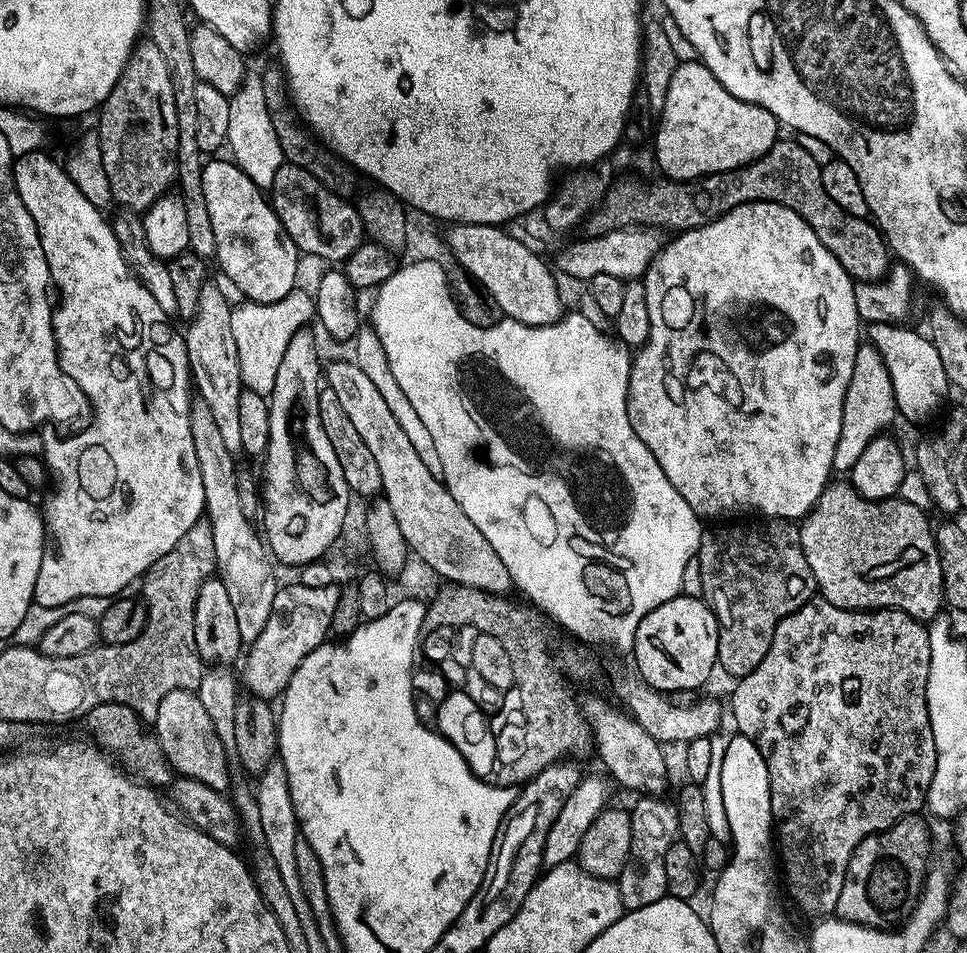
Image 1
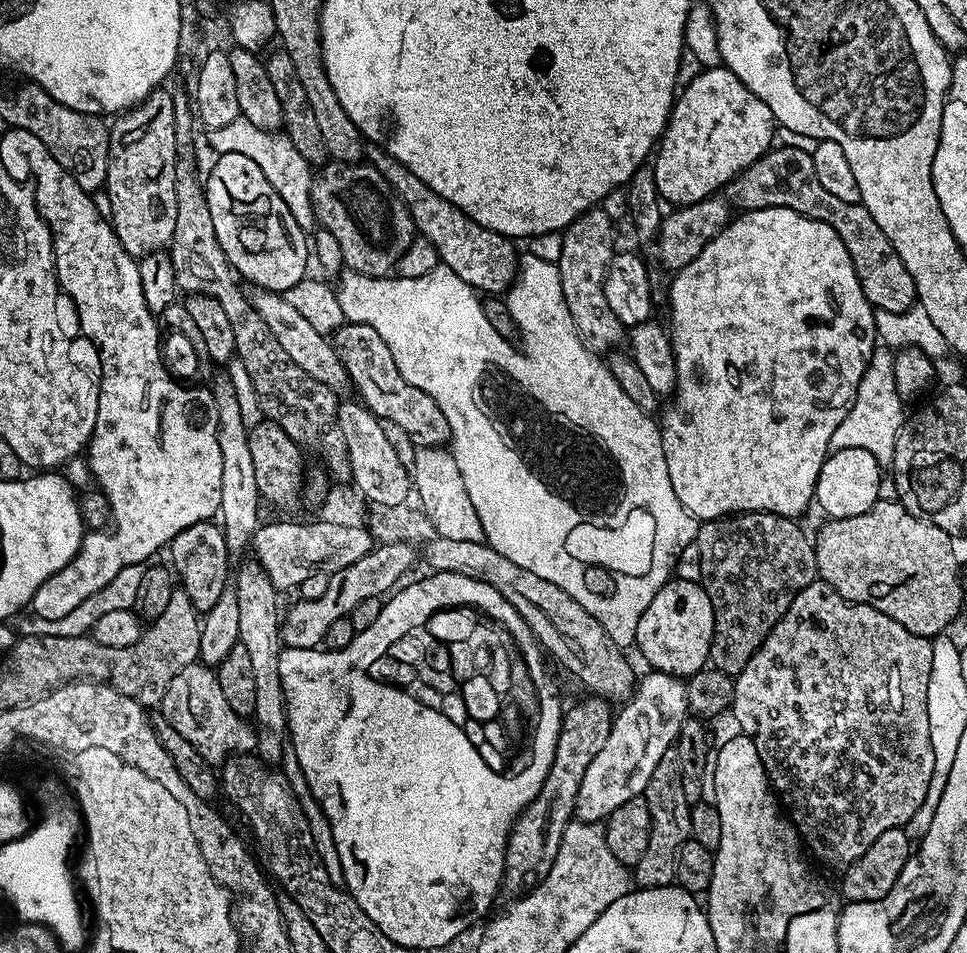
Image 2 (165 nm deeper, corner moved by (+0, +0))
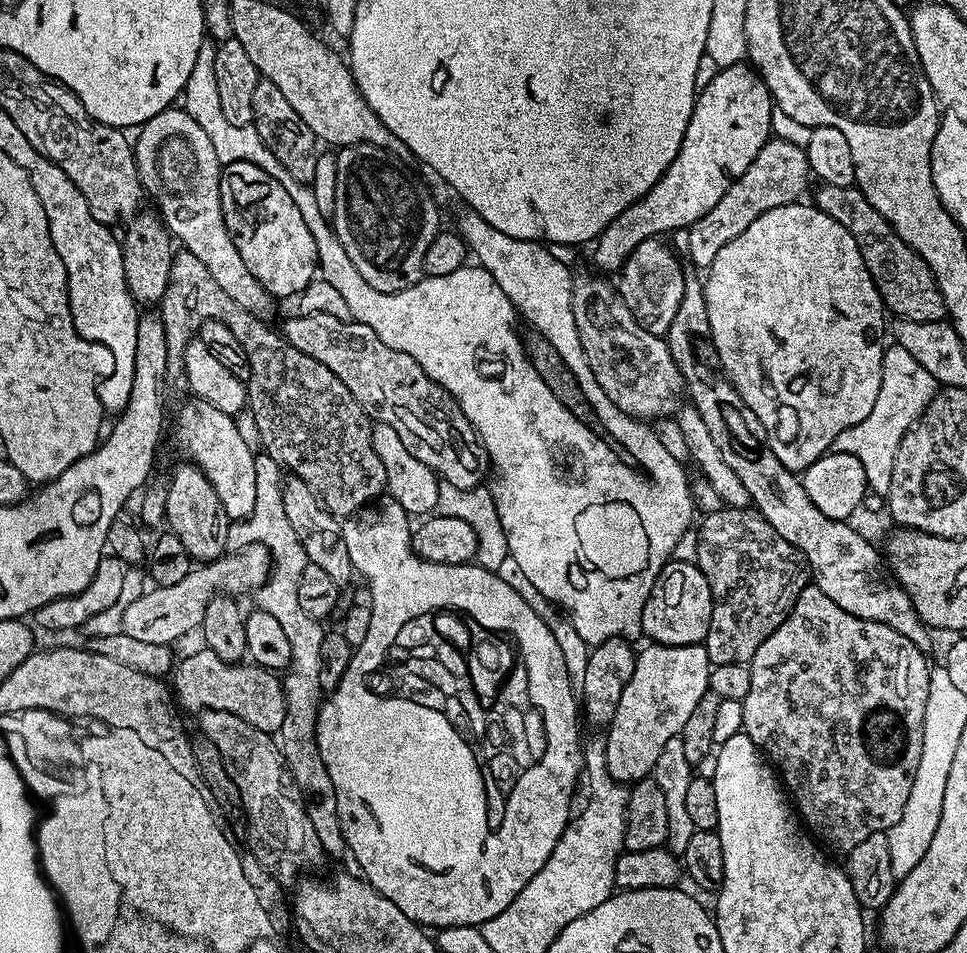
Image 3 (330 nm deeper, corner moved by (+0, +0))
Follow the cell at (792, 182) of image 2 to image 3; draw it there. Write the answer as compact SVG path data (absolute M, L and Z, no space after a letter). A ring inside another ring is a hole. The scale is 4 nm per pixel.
M820 184L817 189L814 197L816 207L830 214L834 222L850 230L854 242L858 242L858 250L866 262L866 270L870 270L870 278L874 278L874 286L882 298L885 309L891 315L893 312L893 317L901 320L914 322L944 320L948 315L946 302L938 290L938 282L930 266L926 266L926 262L922 262L920 255L910 250L910 246L902 242L902 238L898 238L890 222L886 222L886 218L882 218L882 214L878 214L874 206L870 206L870 202L860 189L855 186L847 188L829 184Z

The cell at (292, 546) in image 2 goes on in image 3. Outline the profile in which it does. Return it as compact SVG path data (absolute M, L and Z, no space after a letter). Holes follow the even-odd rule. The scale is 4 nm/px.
M245 544L239 550L232 551L219 556L217 560L209 560L193 567L192 572L186 574L182 582L174 582L174 586L156 586L151 590L145 590L136 602L131 602L130 606L126 607L126 612L122 616L123 635L138 638L138 642L154 642L172 646L175 645L175 640L182 639L187 632L194 631L195 633L201 627L206 606L210 605L216 595L239 594L238 592L255 593L257 588L261 588L268 581L268 576L272 572L272 553L264 544Z

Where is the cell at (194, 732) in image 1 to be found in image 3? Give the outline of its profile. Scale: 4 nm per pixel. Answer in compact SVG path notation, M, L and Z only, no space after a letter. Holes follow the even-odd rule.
M201 647L201 652L192 652L188 657L185 658L184 661L177 663L174 668L174 677L176 676L176 684L174 683L174 696L178 701L179 707L183 709L185 713L193 712L193 714L199 714L201 712L206 711L206 709L210 710L226 710L226 714L238 714L238 718L242 718L242 722L250 722L250 726L254 726L258 730L262 730L263 732L269 734L279 733L280 727L282 726L282 718L286 718L286 698L284 697L284 681L281 679L279 675L273 669L267 666L261 666L255 662L241 662L237 664L227 664L221 658L211 652L208 647Z

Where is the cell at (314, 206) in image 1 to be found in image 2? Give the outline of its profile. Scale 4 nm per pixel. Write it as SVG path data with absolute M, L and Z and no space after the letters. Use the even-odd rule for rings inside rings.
M337 160L325 163L312 177L310 198L312 212L319 227L330 230L338 238L342 258L351 271L361 272L367 276L388 276L418 235L410 218L410 210L404 205L404 199L390 186L390 182L386 182L386 178L382 178L380 171L372 167L371 163L343 164Z

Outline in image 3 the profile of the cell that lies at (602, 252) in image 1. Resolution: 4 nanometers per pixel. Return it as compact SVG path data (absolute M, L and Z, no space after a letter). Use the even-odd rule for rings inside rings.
M779 138L767 140L762 150L758 150L758 158L750 162L746 174L734 181L726 194L722 194L722 202L718 202L710 214L702 214L702 218L698 218L698 222L687 229L691 262L697 264L697 269L707 270L714 262L718 250L722 250L730 238L738 238L738 234L742 234L746 226L754 222L754 218L766 214L766 210L774 210L774 206L797 203L803 197L800 195L808 188L808 180L810 181L810 169L805 149Z

